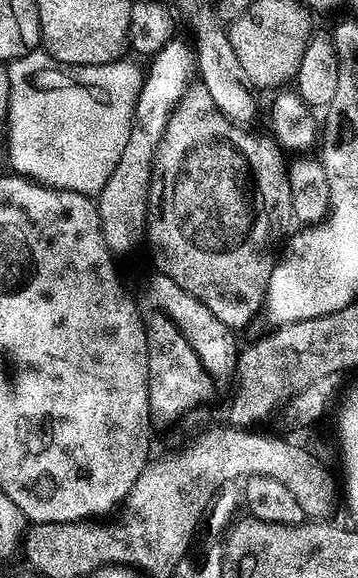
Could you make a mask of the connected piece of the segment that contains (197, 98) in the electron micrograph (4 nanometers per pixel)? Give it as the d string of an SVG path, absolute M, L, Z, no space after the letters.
M202 88L198 91L187 92L180 101L180 108L174 109L170 113L164 134L159 140L158 150L154 153L154 167L150 176L150 207L146 213L146 236L145 241L150 242L150 250L154 253L154 262L159 271L167 274L172 280L176 280L176 284L180 284L180 288L184 288L184 292L188 292L192 296L196 296L196 300L200 300L200 304L204 304L204 308L208 308L208 312L212 312L212 316L216 316L216 320L220 320L225 326L229 326L231 330L241 331L241 326L246 326L254 317L259 317L260 311L263 309L266 301L266 289L268 288L268 280L272 276L272 268L276 261L276 253L274 254L274 245L278 242L278 229L282 226L285 218L291 217L290 209L292 208L292 196L290 195L290 185L288 184L287 159L284 157L284 151L277 141L269 133L266 134L245 134L241 125L235 124L229 118L215 109L213 100Z

